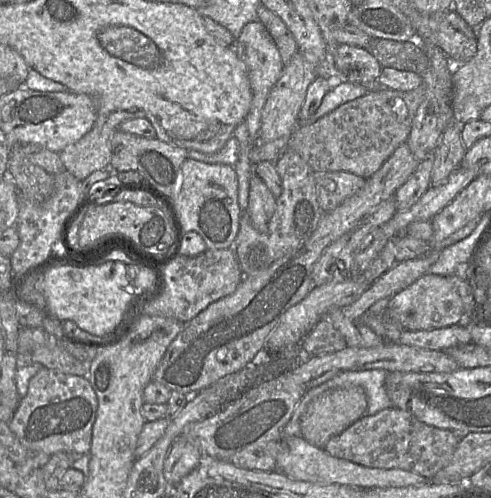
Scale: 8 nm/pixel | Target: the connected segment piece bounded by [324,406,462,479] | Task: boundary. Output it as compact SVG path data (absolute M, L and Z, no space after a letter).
M394 406L383 409L373 415L364 415L340 434L332 437L324 446L327 453L371 468L403 469L431 479L448 465L462 437L451 430L425 424L410 413Z

